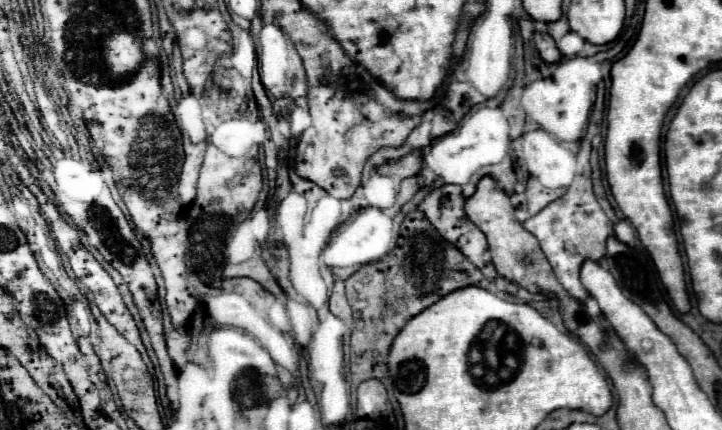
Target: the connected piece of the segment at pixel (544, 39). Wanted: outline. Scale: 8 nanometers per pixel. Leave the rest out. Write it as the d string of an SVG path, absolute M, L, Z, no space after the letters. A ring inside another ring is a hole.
M535 34L535 46L545 62L559 62L563 58L555 46L555 40L549 34Z

